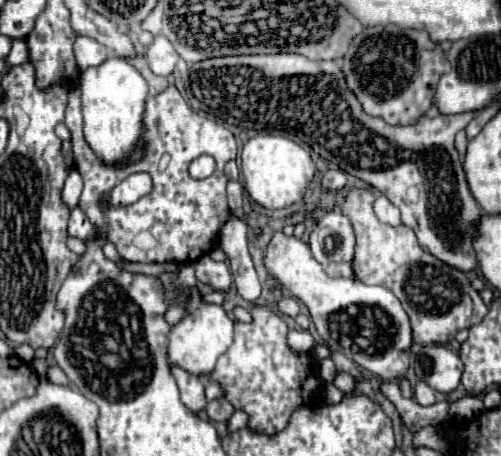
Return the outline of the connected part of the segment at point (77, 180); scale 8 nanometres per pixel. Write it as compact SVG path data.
M70 169L70 175L64 183L64 189L62 189L62 203L68 207L68 209L74 209L78 205L78 197L82 193L82 177L76 169Z

